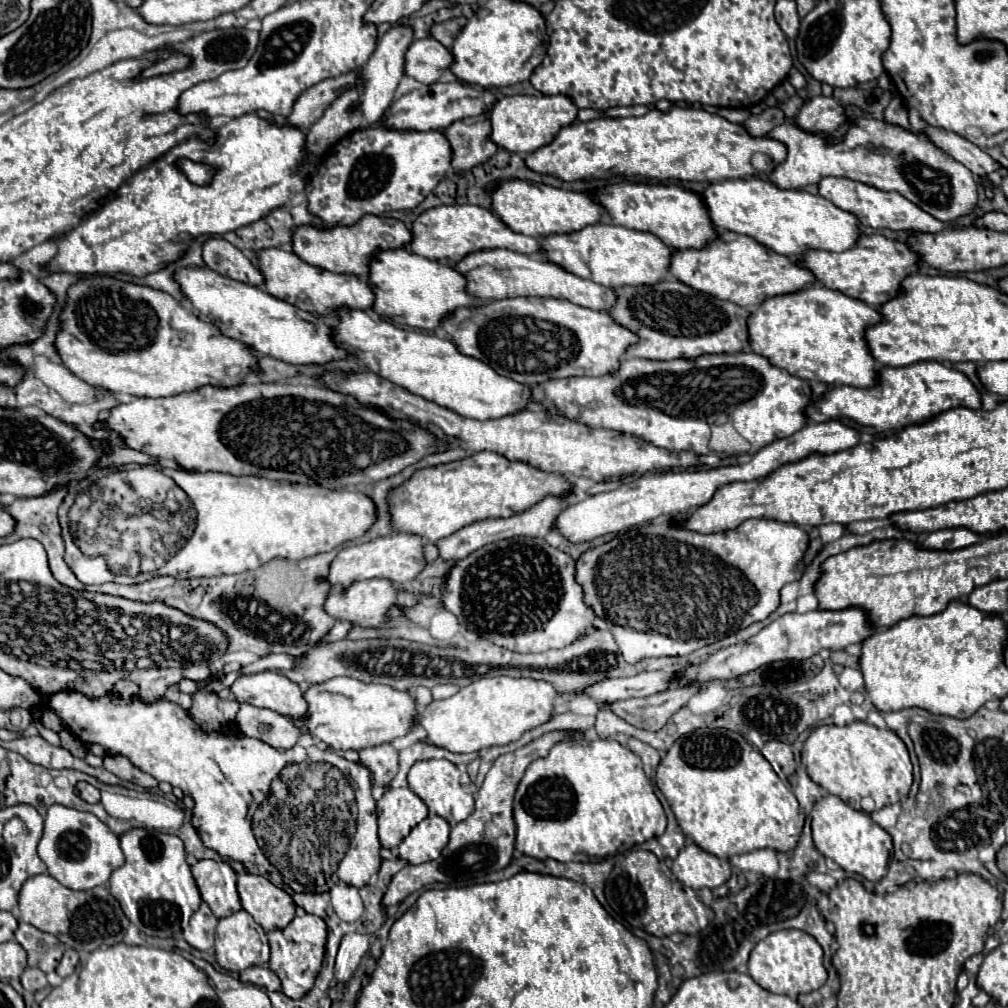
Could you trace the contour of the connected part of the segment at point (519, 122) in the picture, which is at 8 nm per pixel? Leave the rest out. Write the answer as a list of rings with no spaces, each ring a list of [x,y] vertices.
[[[502,96],[498,102],[494,102],[494,108],[490,108],[488,120],[492,126],[490,140],[498,148],[506,148],[510,152],[530,154],[538,150],[540,146],[548,144],[554,134],[576,120],[578,108],[574,102],[566,96]]]

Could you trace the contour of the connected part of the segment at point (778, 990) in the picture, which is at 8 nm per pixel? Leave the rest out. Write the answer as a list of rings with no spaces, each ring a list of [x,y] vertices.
[[[780,930],[766,936],[754,946],[748,960],[748,972],[762,988],[774,994],[786,994],[790,998],[796,998],[798,994],[812,992],[826,982],[828,974],[822,962],[822,954],[824,952],[820,944],[810,934],[802,930]]]

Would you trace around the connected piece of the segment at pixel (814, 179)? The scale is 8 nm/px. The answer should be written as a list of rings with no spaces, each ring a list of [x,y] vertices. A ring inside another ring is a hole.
[[[858,118],[850,124],[844,142],[830,146],[826,144],[826,134],[808,134],[790,122],[780,124],[766,136],[782,142],[788,150],[786,160],[768,176],[778,188],[794,190],[818,184],[824,176],[844,176],[886,192],[900,192],[940,222],[954,222],[976,210],[978,184],[972,172],[936,148],[922,132],[908,132],[876,118]]]

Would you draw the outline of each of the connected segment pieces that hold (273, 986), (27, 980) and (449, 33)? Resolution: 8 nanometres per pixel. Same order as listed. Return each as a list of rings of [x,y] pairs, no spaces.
[[[252,966],[240,972],[240,982],[250,982],[256,986],[266,988],[266,991],[281,991],[281,982],[278,976],[268,966]]]
[[[26,968],[24,974],[22,974],[22,986],[28,990],[28,992],[36,992],[40,988],[44,988],[48,982],[46,982],[46,974],[36,970],[36,968]]]
[[[462,20],[458,22],[440,22],[440,24],[434,24],[430,28],[430,36],[436,38],[440,44],[444,44],[446,48],[452,48],[452,42],[454,42],[454,36],[456,36],[456,28],[462,30]]]

